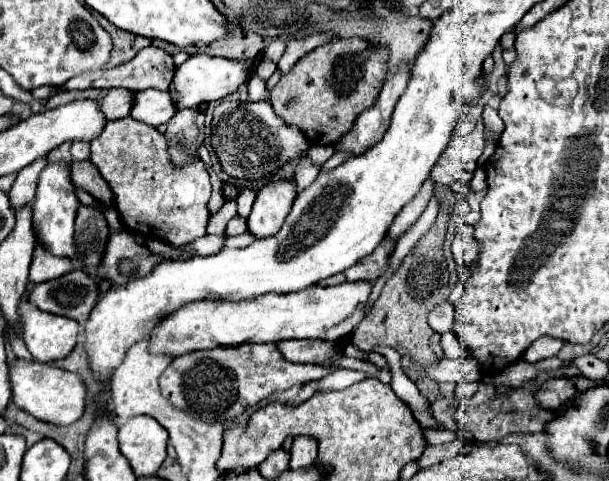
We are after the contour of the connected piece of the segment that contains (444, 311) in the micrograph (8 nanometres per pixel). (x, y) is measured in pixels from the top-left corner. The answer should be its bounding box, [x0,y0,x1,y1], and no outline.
[429,302,453,334]

